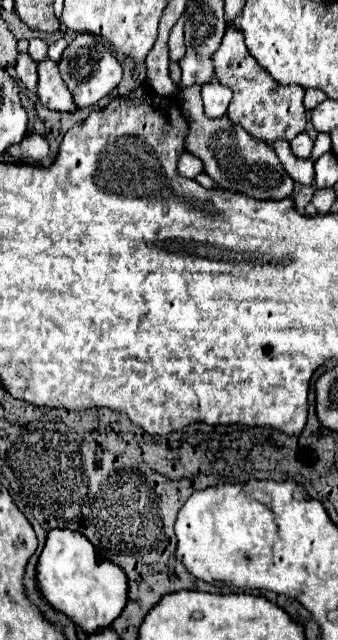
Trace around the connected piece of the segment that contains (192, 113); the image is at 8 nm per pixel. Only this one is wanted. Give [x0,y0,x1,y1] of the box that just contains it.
[178,86,294,200]

